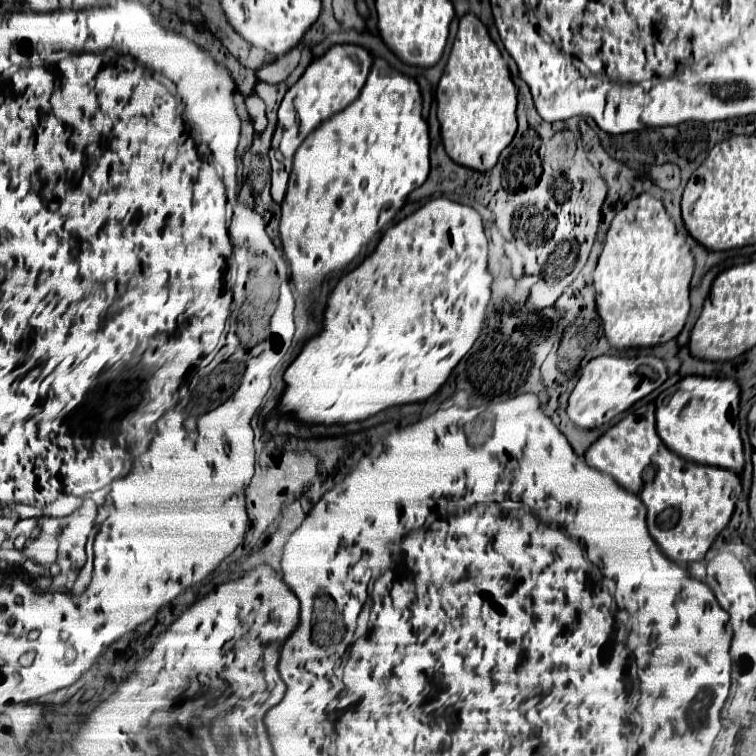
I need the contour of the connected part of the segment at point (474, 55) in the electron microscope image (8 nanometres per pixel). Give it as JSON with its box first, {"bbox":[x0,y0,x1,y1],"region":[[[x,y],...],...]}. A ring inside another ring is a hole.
{"bbox":[437,14,517,172],"region":[[[465,14],[437,86],[437,118],[441,122],[445,152],[453,162],[471,170],[485,172],[493,168],[517,132],[515,112],[517,86],[511,80],[507,62],[491,40],[487,26],[475,14]]]}

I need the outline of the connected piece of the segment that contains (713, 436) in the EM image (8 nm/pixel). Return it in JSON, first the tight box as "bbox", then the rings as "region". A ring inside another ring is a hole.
{"bbox":[657,376,743,472],"region":[[[687,376],[669,390],[665,390],[657,398],[657,432],[665,446],[673,452],[677,452],[681,458],[707,464],[707,466],[721,466],[721,468],[733,468],[733,472],[743,470],[743,444],[739,436],[739,428],[733,424],[733,412],[739,412],[739,396],[741,388],[735,380],[729,378],[709,378],[709,376]]]}

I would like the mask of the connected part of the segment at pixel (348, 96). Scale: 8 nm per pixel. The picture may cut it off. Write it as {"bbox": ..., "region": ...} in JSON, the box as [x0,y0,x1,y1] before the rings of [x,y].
{"bbox":[271,44,373,202],"region":[[[333,44],[323,56],[313,58],[303,76],[293,88],[287,90],[281,108],[279,122],[271,142],[271,196],[275,202],[281,202],[287,190],[287,180],[293,164],[293,154],[299,144],[327,118],[347,108],[365,86],[369,70],[373,66],[373,54],[357,44]]]}

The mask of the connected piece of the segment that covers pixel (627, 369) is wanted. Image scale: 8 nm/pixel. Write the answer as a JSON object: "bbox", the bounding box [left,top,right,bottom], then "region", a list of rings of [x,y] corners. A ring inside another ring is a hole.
{"bbox":[567,356,667,428],"region":[[[599,356],[593,358],[581,372],[581,378],[571,392],[567,416],[581,428],[599,428],[629,410],[635,402],[657,390],[667,380],[667,368],[657,356]]]}

